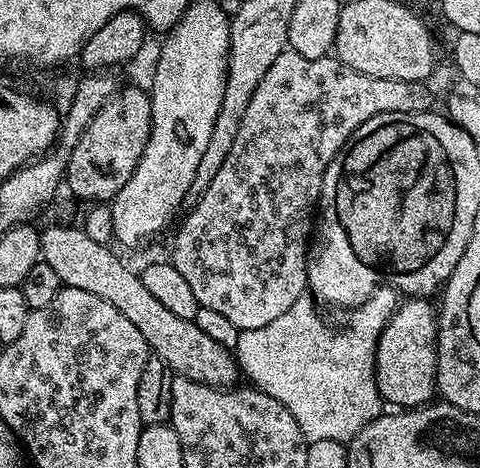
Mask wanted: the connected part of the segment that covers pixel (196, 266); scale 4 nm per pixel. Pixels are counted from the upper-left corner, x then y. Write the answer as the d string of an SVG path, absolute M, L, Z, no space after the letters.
M286 50L271 62L271 70L263 74L263 82L255 86L255 94L251 94L251 102L247 102L247 111L243 114L243 122L239 122L239 134L235 134L235 142L231 142L231 151L223 166L219 166L219 174L215 174L211 186L201 196L196 197L193 209L185 216L185 221L177 228L177 237L173 240L173 256L171 263L183 278L187 278L191 285L191 291L195 294L198 305L207 310L215 310L224 314L230 322L242 332L247 330L259 330L259 326L267 326L267 322L275 322L279 314L287 314L291 306L295 306L297 300L306 295L309 282L309 269L307 267L307 249L311 243L311 233L315 228L315 209L321 198L321 187L327 166L339 154L339 150L355 134L355 130L367 118L375 118L375 114L384 112L398 112L399 114L419 114L430 111L434 107L433 96L429 93L428 83L419 80L392 80L391 78L371 78L367 74L359 74L359 70L351 70L336 55L330 54L323 58L303 58L303 54L295 54L292 50Z

